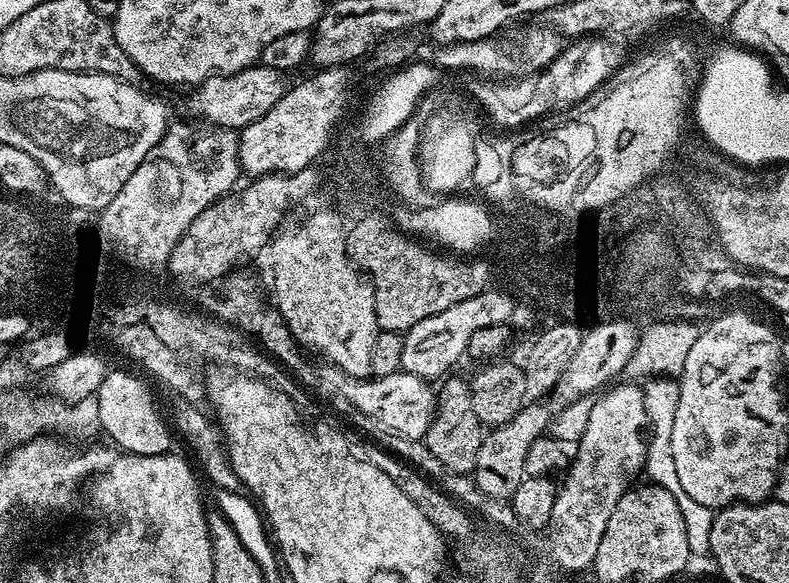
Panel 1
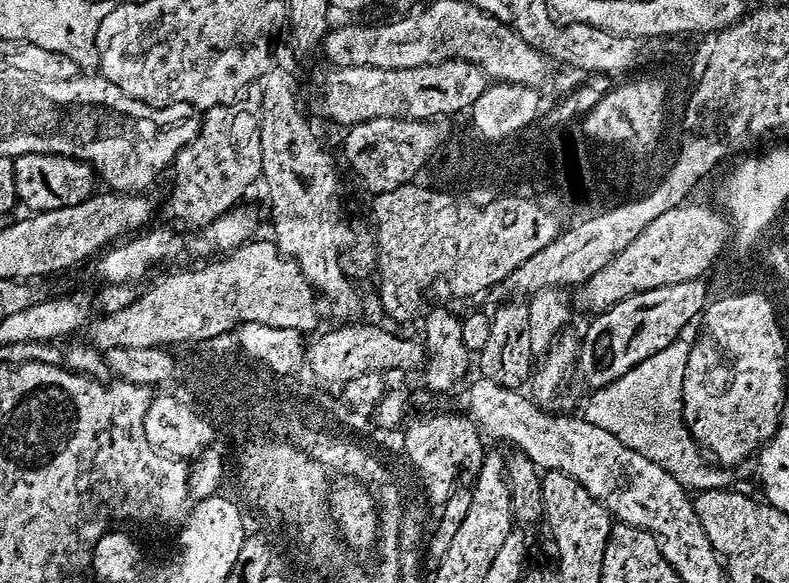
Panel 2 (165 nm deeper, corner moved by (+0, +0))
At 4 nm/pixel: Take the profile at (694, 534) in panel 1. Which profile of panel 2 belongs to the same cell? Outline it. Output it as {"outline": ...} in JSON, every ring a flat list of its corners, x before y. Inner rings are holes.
{"outline":[[681,338,674,341,666,350,658,350,658,354,650,354,638,366,626,370,620,378,610,382,606,386,595,389,591,393,592,397,584,404,582,415,586,422,594,422,594,426,602,426,602,430,610,430,622,446,630,446,630,450,638,450,650,462,658,462,680,483,683,488,689,490,703,490,713,487,717,469,708,468,709,461,702,455,702,449,684,424,684,399,682,390,684,389,684,375,686,374,686,362,692,349,691,343,687,339]]}

